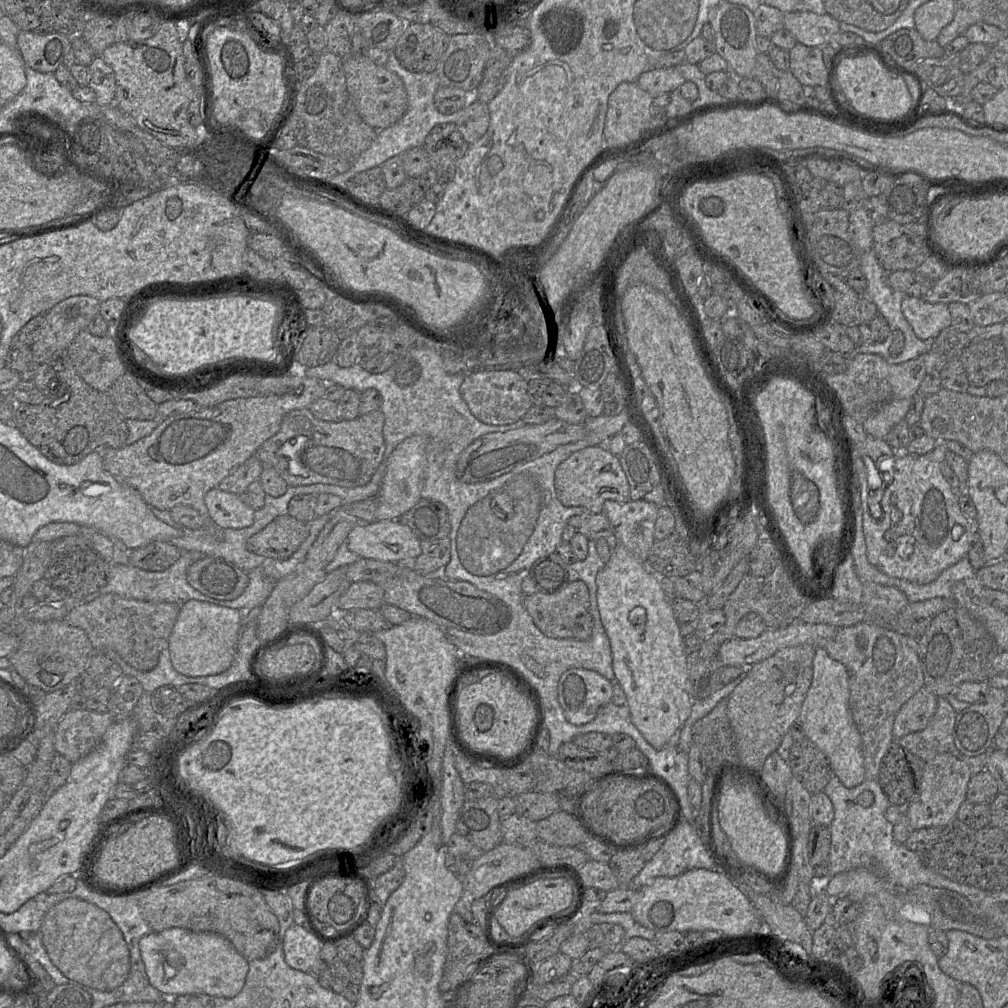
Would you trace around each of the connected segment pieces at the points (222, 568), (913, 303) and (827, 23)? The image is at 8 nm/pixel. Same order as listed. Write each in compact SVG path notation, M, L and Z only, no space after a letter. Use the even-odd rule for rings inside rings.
M205 557L187 570L188 583L202 594L218 600L234 600L249 584L248 572L218 557Z
M906 296L901 310L915 335L924 341L933 340L943 329L951 326L951 314L945 303L930 303L922 298Z
M795 11L784 14L784 28L792 33L797 43L808 47L823 47L833 43L834 36L840 31L840 23L829 14L816 14L809 11Z

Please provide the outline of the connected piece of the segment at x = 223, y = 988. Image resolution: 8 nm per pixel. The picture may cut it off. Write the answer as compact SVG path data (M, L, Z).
M170 928L160 932L151 931L140 939L139 949L149 982L166 998L201 994L233 998L243 989L249 970L249 961L238 953L230 941L222 935L212 932L193 932L184 928Z

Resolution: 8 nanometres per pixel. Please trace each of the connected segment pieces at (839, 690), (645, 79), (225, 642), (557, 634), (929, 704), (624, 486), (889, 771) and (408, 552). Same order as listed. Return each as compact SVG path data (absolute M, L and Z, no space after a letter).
M816 648L811 685L803 701L799 720L805 736L828 759L832 773L847 788L865 780L862 741L849 706L849 682L845 666L832 659L824 648Z
M667 67L641 73L636 83L654 98L679 89L685 81L685 78L675 67Z
M189 600L180 605L168 640L174 669L189 677L216 675L226 671L233 662L242 625L243 612L237 609L199 600Z
M579 580L555 593L524 596L524 606L534 624L545 636L555 639L571 638L575 620L588 612L589 605L588 588Z
M926 687L918 690L899 709L893 723L893 737L901 737L924 729L937 708L938 696Z
M605 445L586 447L572 453L555 471L555 492L565 507L584 507L591 514L602 513L603 504L608 500L626 503L630 500L630 488L618 456L614 456Z
M894 740L882 758L877 782L890 805L906 807L920 787L926 761Z
M399 520L357 524L347 537L349 549L360 559L409 564L422 552L420 540Z

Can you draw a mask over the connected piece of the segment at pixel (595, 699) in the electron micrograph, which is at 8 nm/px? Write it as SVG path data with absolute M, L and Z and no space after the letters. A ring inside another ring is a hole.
M571 668L559 679L558 701L571 724L589 723L611 699L612 682L595 671Z

